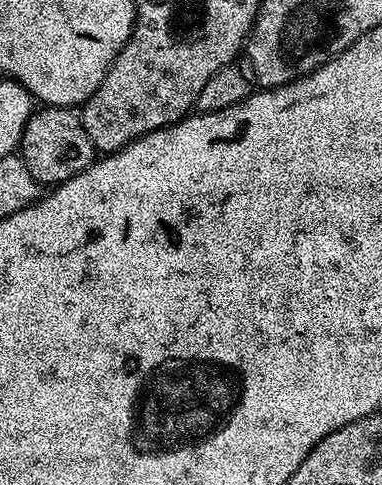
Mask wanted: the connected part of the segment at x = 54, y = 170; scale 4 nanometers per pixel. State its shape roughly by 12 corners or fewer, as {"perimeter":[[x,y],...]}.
{"perimeter":[[34,109],[19,157],[45,188],[95,161],[81,115]]}

